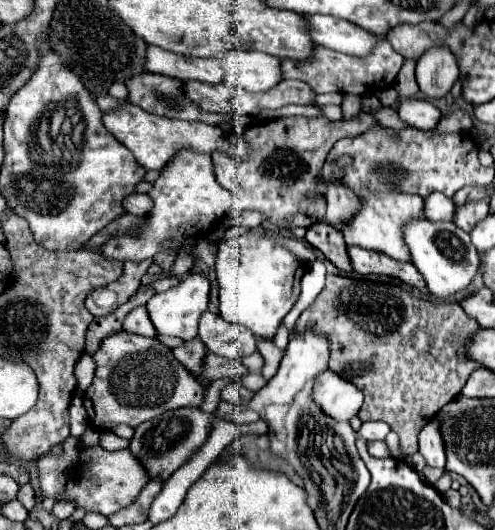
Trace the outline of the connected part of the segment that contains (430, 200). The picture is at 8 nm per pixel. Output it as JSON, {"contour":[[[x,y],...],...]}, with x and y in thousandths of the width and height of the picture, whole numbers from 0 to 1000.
{"contour":[[[869,364],[869,372],[857,375],[857,409],[869,417],[913,417],[917,406],[917,383],[909,372],[893,364]]]}

